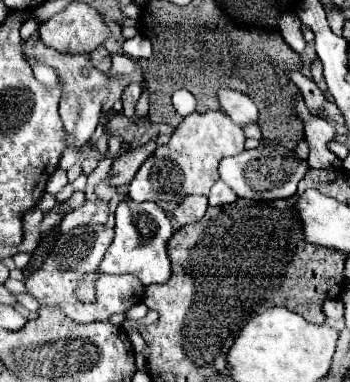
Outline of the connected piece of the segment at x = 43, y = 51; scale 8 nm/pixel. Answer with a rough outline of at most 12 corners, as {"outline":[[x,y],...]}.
{"outline":[[23,40],[23,58],[55,68],[67,146],[87,144],[109,76],[77,56]]}

